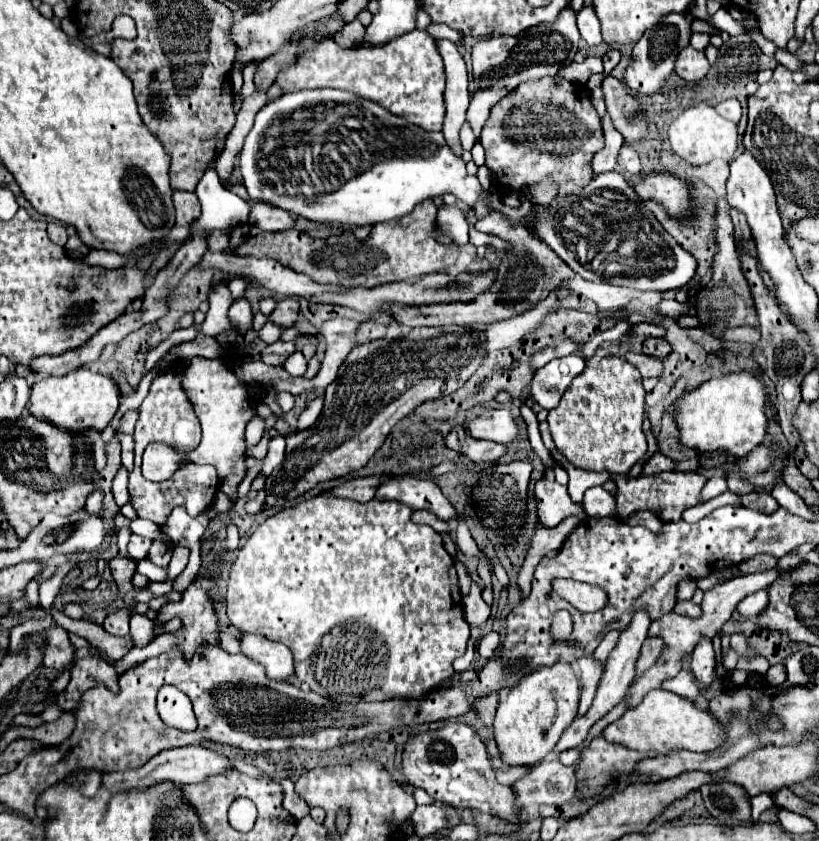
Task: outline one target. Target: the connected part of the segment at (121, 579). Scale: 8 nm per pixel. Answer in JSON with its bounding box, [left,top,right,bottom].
[109,556,135,598]

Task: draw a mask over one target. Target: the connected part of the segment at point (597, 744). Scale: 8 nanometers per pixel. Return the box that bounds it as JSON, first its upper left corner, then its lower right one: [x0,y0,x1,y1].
[575,736,655,800]

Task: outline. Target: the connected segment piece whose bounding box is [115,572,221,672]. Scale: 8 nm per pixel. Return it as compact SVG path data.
M205 572L203 576L199 576L197 580L193 580L193 582L189 584L189 588L185 590L181 602L169 604L169 606L165 604L165 606L159 610L159 622L167 622L167 620L171 620L171 618L175 618L175 616L181 616L183 628L179 628L179 630L173 632L173 634L157 636L151 644L147 644L145 648L139 648L137 652L135 652L135 648L133 648L123 660L117 662L117 666L115 666L117 672L121 672L121 670L125 672L125 668L135 666L135 664L139 664L139 662L143 662L143 660L147 660L147 658L151 658L151 656L159 656L159 654L163 654L163 652L169 652L171 648L179 648L179 650L183 652L183 658L185 658L185 660L191 660L191 656L195 656L197 648L201 648L203 644L219 646L219 642L221 642L221 640L219 640L221 628L219 628L219 620L217 620L217 614L215 614L215 608L213 608L213 602L215 602L213 588L215 588L213 576L211 576L211 572Z

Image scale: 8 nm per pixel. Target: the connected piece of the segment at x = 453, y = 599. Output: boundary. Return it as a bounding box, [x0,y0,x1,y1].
[225,492,469,702]

